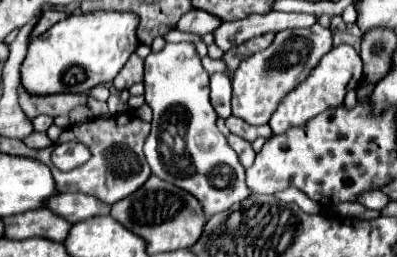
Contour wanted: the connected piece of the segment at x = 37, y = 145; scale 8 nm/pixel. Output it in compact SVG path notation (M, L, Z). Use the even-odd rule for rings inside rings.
M32 133L32 135L28 135L28 137L24 139L24 143L26 143L28 147L32 147L32 149L44 149L44 147L54 145L54 143L48 139L46 133Z

